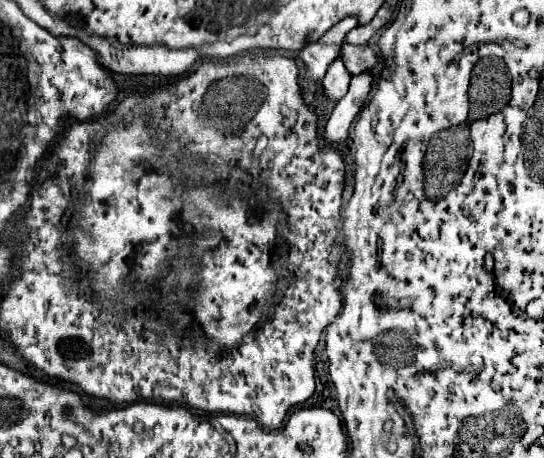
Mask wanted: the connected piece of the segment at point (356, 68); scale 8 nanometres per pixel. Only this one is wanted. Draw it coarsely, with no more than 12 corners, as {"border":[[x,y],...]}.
{"border":[[343,44],[341,58],[351,74],[379,60],[367,44]]}

